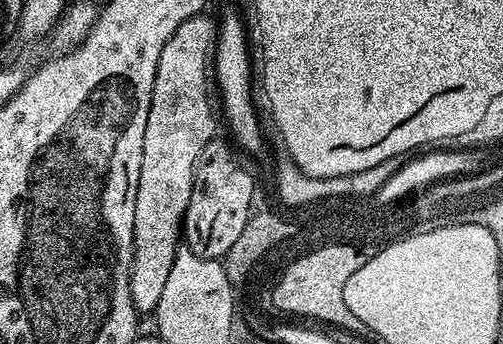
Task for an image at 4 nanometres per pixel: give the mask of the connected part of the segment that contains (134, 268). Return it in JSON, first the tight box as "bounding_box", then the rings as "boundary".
{"bounding_box":[129,16,219,315],"boundary":[[[198,16],[196,18],[188,18],[183,24],[179,24],[179,28],[175,28],[175,36],[171,36],[171,40],[167,40],[163,52],[159,56],[159,68],[155,72],[155,84],[151,92],[151,108],[147,116],[147,132],[143,132],[143,164],[139,168],[139,188],[135,192],[135,230],[133,232],[133,263],[131,264],[131,276],[129,283],[131,284],[131,300],[135,304],[138,315],[152,315],[156,311],[159,304],[159,296],[163,296],[163,287],[167,284],[167,275],[171,273],[171,264],[175,264],[175,256],[179,249],[179,243],[183,238],[183,219],[185,209],[191,200],[191,188],[193,187],[193,173],[197,167],[199,156],[203,152],[203,148],[207,148],[207,144],[218,133],[217,122],[219,126],[219,114],[209,103],[209,86],[211,90],[211,63],[214,53],[217,49],[217,22],[214,19],[205,18],[206,16]]]}

